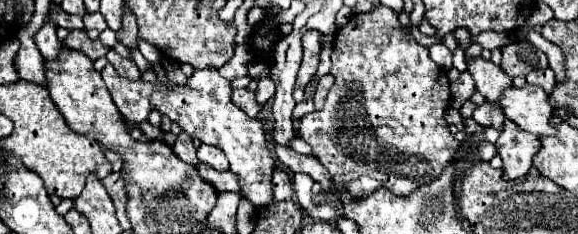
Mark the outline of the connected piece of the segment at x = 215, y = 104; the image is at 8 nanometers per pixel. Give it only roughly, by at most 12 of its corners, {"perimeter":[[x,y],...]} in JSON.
{"perimeter":[[106,65],[118,111],[156,109],[218,147],[256,211],[274,203],[264,125],[232,99],[216,69],[186,85],[130,81]]}

